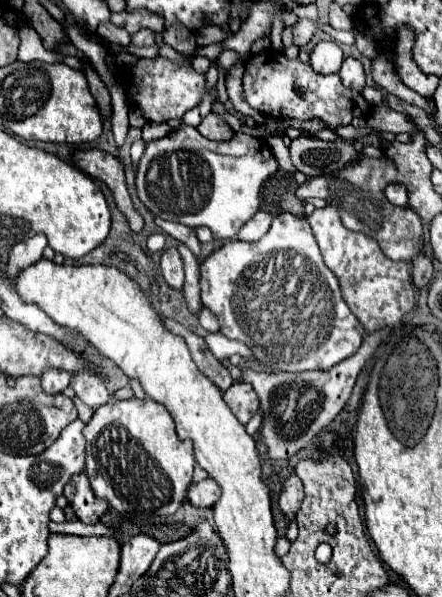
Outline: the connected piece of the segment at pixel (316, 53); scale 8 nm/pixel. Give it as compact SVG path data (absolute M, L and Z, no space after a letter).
M319 41L315 49L311 51L311 67L315 73L321 75L331 75L341 69L343 63L343 51L337 43L333 41Z

